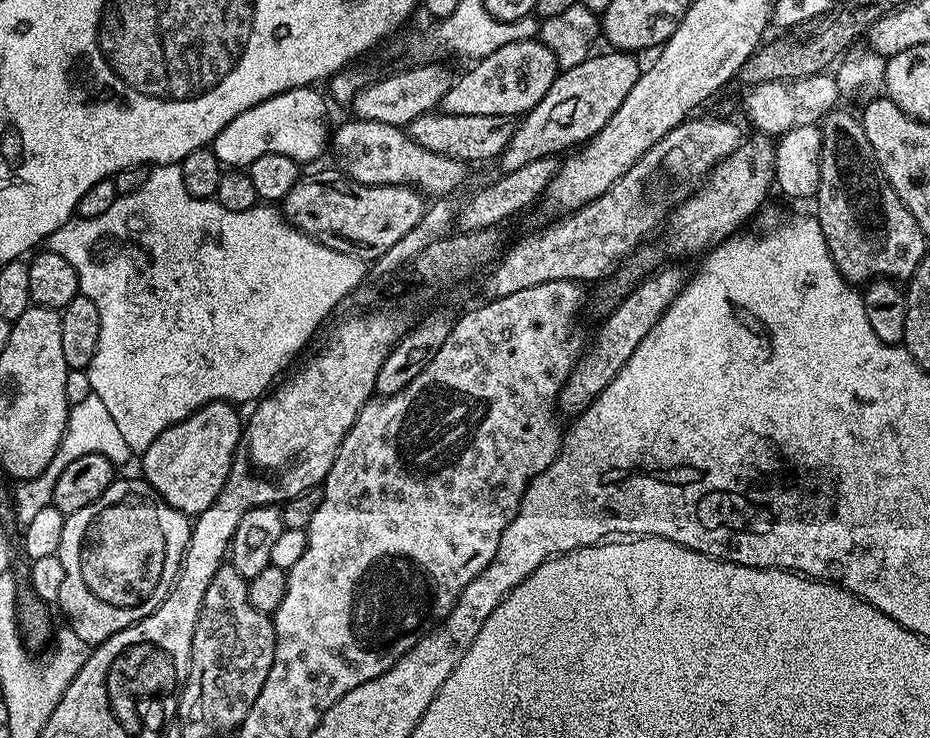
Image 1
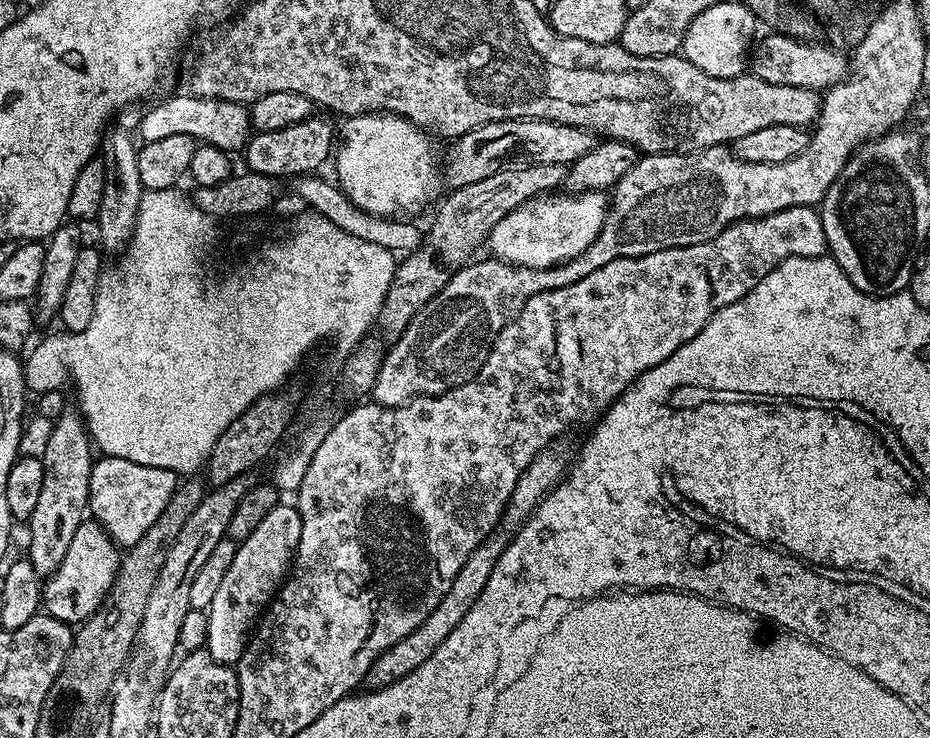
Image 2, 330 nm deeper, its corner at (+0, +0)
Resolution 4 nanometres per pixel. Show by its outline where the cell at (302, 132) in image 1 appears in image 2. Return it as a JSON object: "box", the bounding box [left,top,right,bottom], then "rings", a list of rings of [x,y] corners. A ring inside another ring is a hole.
{"box":[139,96,250,154],"rings":[[[172,96],[156,104],[140,120],[139,139],[145,144],[158,142],[158,138],[170,138],[170,134],[186,134],[197,142],[213,144],[223,152],[232,154],[243,149],[250,135],[250,112],[245,105],[211,100],[205,96]]]}

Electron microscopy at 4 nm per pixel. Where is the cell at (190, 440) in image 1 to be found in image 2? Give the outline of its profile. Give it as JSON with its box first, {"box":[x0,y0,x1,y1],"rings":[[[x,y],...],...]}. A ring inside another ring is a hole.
{"box":[88,456,178,550],"rings":[[[104,456],[92,465],[88,512],[91,519],[108,531],[109,538],[126,550],[154,526],[158,514],[162,514],[170,494],[178,483],[177,473],[158,466],[138,466],[138,462],[126,462],[126,458]]]}

